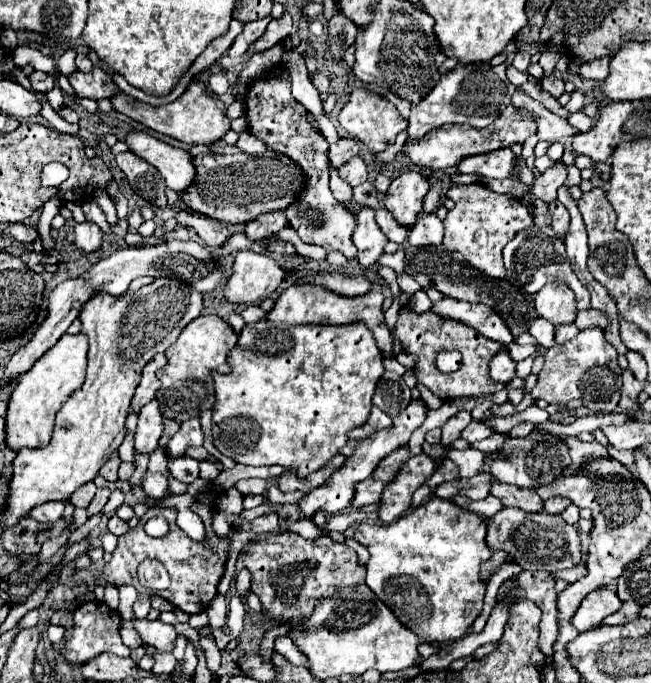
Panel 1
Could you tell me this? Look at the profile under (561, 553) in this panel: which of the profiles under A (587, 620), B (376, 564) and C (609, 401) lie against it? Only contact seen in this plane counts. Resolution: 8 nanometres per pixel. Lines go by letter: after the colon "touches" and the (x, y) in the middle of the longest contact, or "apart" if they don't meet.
A: apart
B: touches (485, 538)
C: apart

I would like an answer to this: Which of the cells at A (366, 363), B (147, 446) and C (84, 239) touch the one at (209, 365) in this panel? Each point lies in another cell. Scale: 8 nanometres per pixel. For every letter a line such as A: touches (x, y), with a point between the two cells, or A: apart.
A: touches (223, 373)
B: touches (159, 408)
C: apart

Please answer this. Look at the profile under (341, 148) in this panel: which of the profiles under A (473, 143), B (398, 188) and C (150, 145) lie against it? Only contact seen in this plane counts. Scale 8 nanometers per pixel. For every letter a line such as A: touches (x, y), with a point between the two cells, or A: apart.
A: apart
B: apart
C: apart

